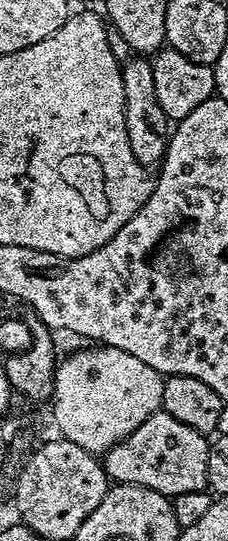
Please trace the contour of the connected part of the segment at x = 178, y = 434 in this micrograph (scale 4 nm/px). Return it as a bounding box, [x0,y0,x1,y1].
[105,412,209,496]

